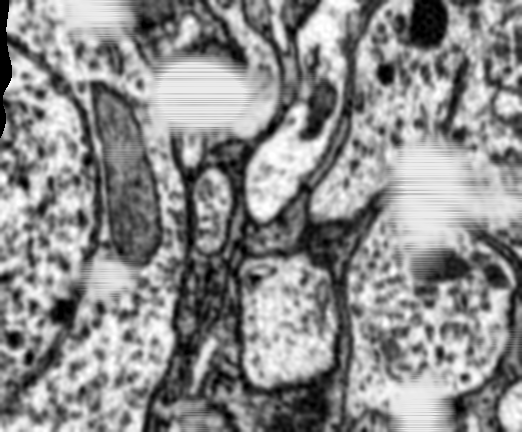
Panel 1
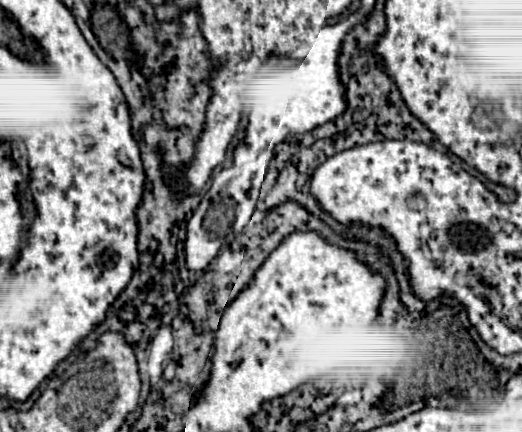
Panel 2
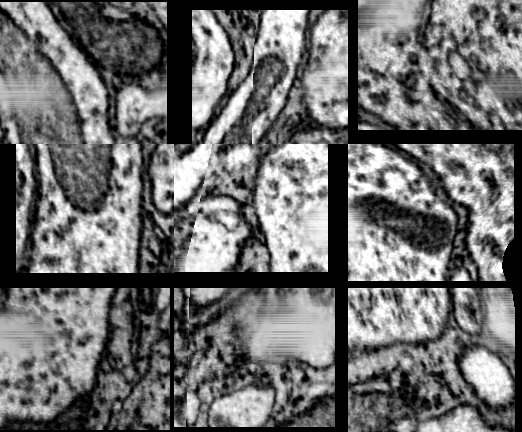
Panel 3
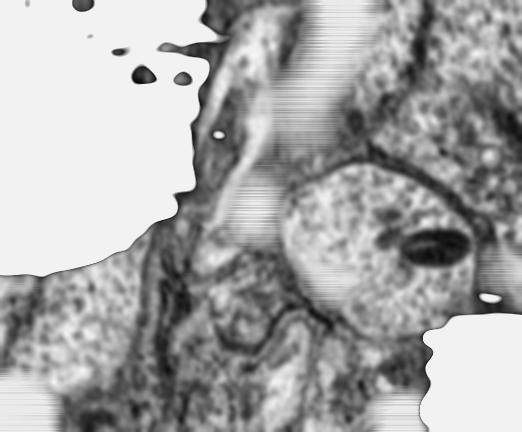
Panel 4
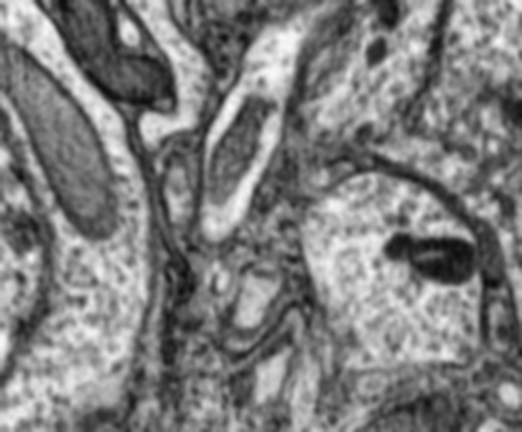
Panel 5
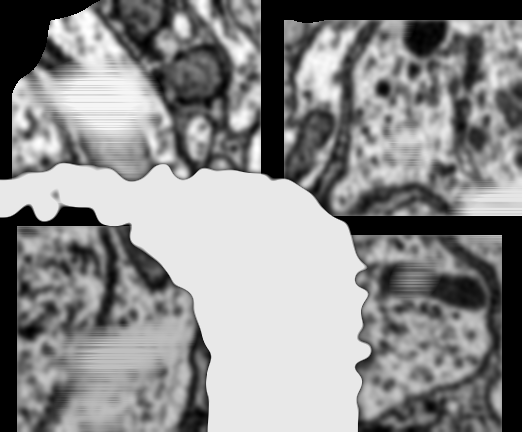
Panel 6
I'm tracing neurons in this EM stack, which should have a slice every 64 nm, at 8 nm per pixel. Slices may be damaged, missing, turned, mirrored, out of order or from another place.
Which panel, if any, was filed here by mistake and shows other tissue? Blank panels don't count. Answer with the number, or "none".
none

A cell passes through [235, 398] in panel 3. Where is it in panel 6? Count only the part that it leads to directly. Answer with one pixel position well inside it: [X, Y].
[399, 315]

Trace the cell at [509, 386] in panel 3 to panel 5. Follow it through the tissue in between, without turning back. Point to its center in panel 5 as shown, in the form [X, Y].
[513, 396]

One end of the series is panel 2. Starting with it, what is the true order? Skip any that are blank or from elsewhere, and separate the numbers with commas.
2, 4, 5, 3, 6, 1

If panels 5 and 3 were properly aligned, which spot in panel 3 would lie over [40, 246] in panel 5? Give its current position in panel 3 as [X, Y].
[22, 199]

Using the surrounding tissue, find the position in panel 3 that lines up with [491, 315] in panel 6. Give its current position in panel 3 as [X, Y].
[444, 260]

